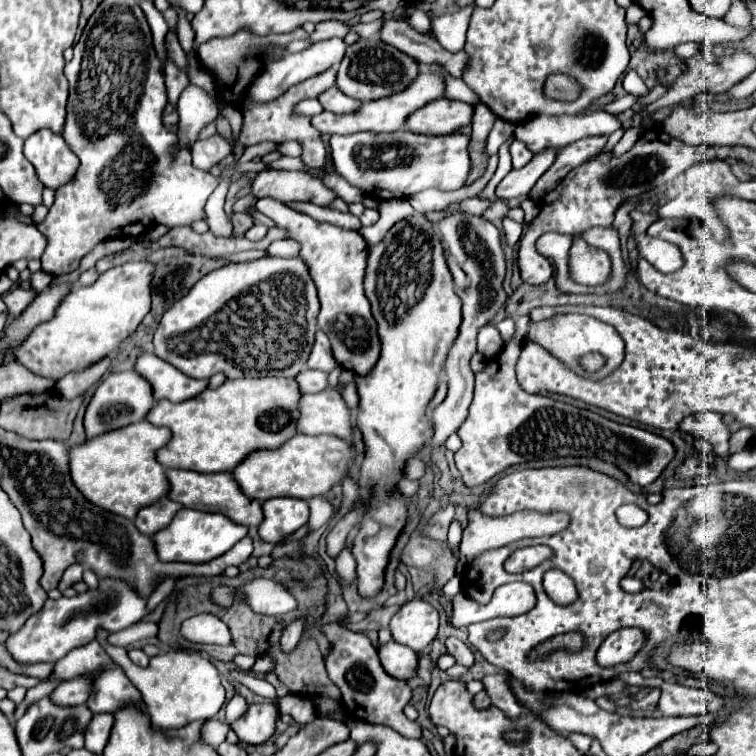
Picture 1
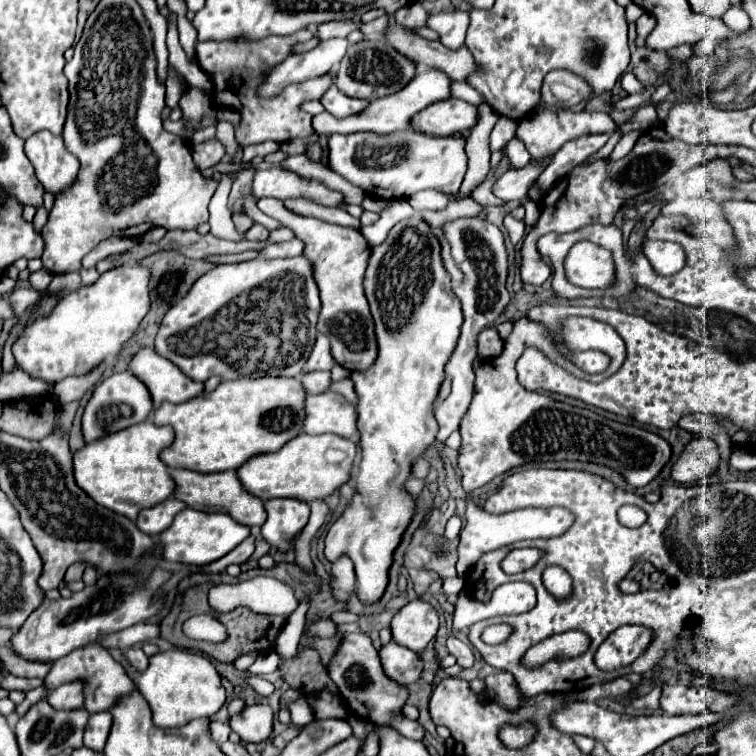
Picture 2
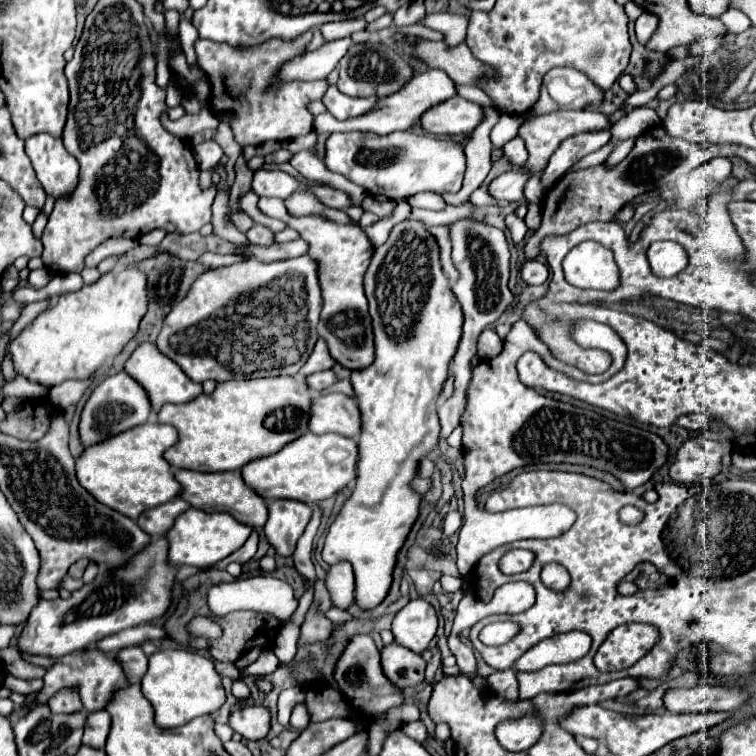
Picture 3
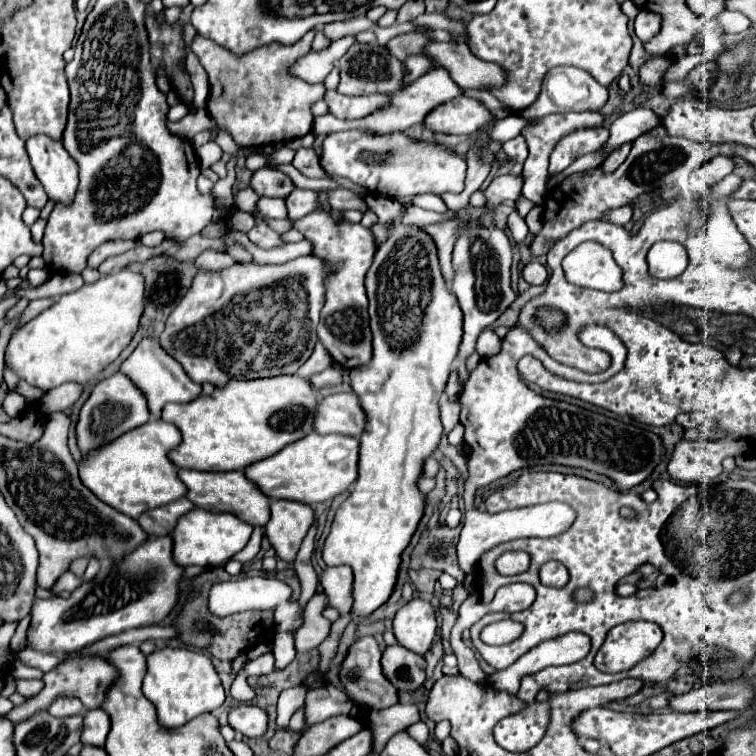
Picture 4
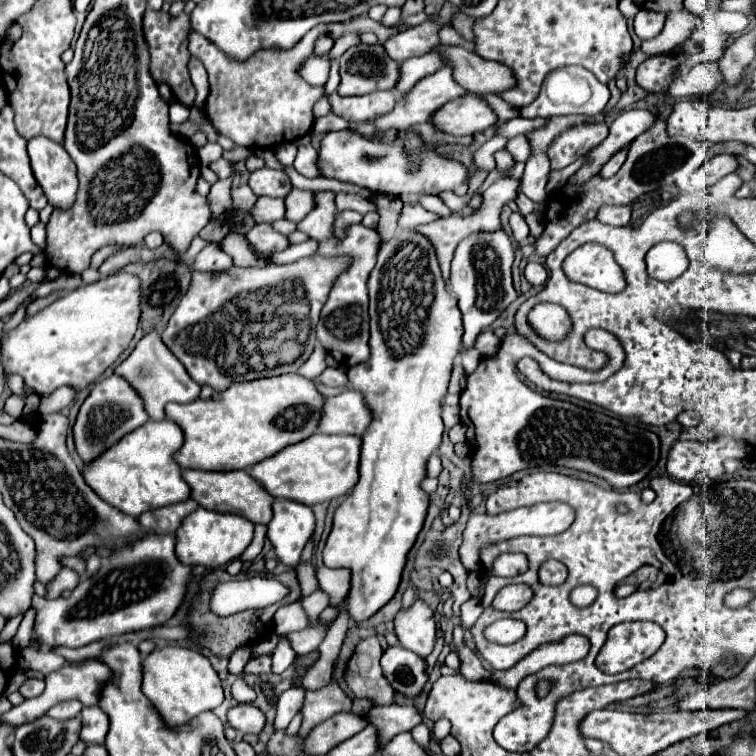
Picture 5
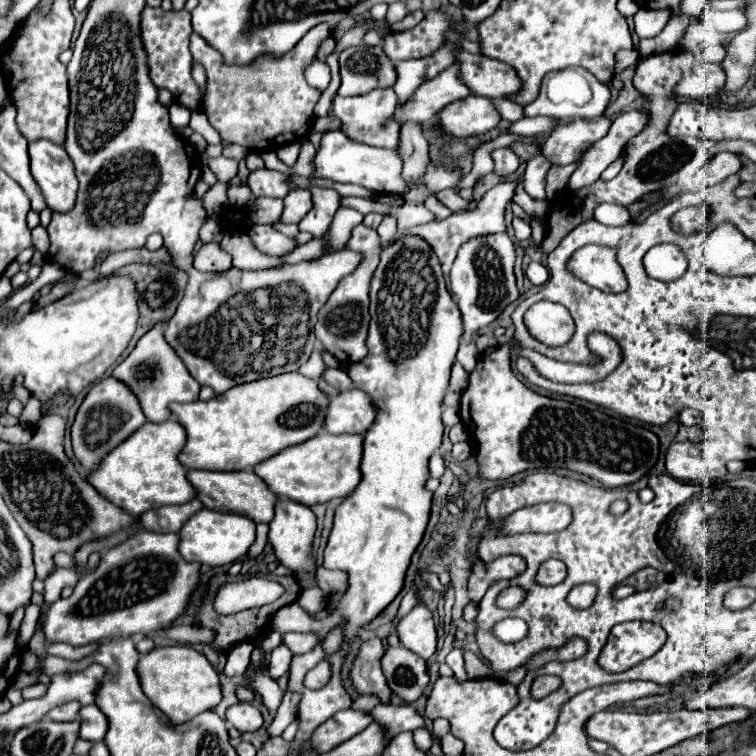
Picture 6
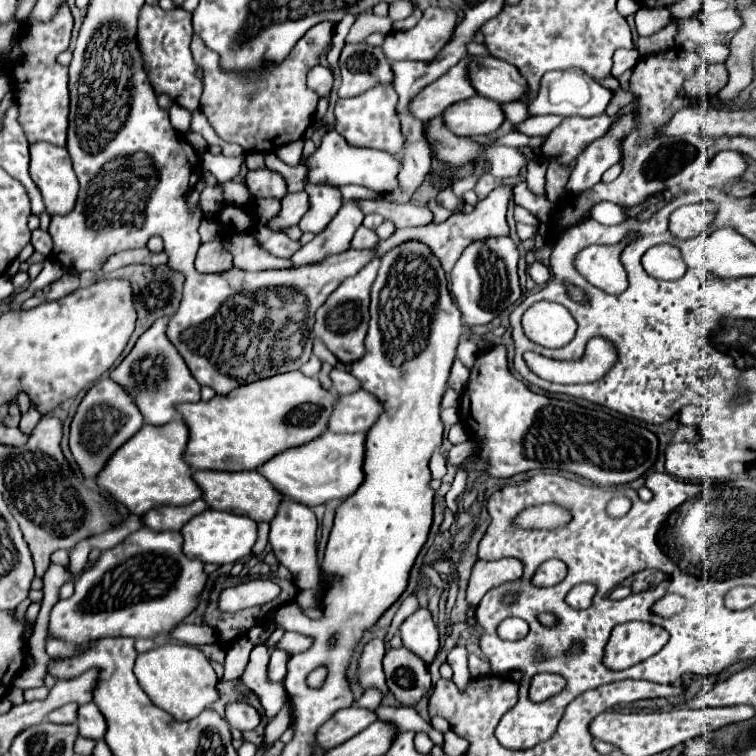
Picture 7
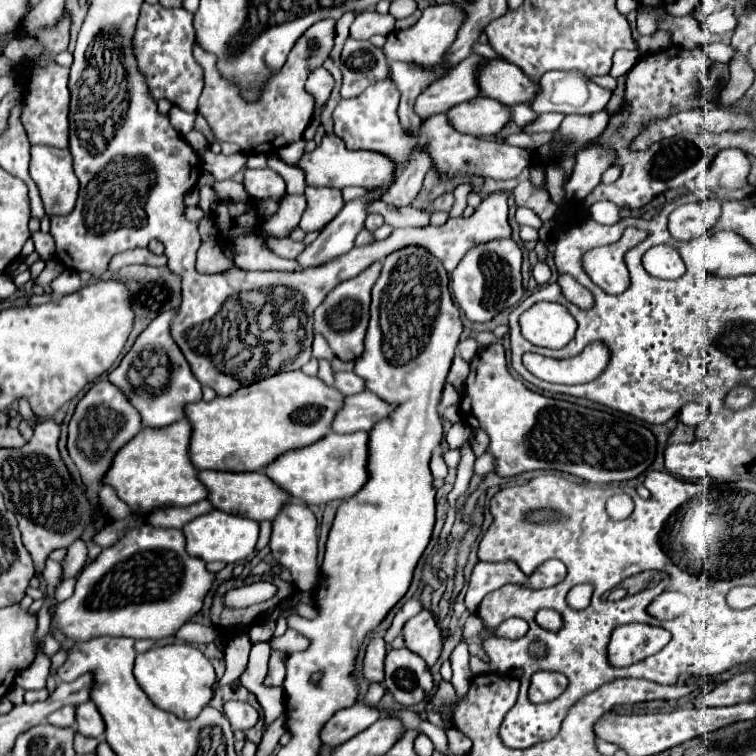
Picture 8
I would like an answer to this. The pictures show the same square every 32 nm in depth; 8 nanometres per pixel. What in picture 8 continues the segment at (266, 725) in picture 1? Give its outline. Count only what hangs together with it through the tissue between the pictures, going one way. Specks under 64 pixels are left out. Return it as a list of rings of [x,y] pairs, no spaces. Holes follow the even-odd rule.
[[[236,700],[226,702],[224,714],[230,720],[232,728],[236,728],[236,730],[250,730],[258,722],[258,712],[246,702],[236,702]]]

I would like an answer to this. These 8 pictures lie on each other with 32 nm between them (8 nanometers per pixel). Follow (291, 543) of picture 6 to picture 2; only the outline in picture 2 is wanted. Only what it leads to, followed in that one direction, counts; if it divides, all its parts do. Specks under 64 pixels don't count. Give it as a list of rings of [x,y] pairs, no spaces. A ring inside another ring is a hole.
[[[274,498],[264,502],[266,510],[266,522],[262,524],[260,532],[262,538],[286,550],[290,542],[296,538],[296,534],[306,526],[308,516],[310,516],[310,506],[308,502],[300,502],[294,498]]]

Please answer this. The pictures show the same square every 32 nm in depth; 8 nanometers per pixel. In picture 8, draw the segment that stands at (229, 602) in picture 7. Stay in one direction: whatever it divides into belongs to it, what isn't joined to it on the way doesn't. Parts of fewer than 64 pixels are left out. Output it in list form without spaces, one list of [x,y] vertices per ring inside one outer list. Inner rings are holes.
[[[252,582],[248,586],[240,586],[234,590],[228,590],[224,594],[224,606],[226,608],[246,608],[264,600],[270,600],[272,596],[276,596],[278,588],[272,582]]]

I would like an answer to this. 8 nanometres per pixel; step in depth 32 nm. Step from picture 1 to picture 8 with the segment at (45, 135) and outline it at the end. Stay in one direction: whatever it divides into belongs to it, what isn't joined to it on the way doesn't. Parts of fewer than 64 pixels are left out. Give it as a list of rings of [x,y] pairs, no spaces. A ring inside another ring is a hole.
[[[44,144],[32,146],[30,152],[30,176],[40,188],[46,214],[72,212],[78,196],[78,178],[72,170],[70,152]]]

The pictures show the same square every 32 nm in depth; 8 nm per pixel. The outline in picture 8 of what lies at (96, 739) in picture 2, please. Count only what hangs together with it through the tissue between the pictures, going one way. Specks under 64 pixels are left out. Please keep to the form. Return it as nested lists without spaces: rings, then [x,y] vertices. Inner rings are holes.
[[[84,702],[76,708],[76,730],[88,738],[102,738],[106,724],[94,702]]]

